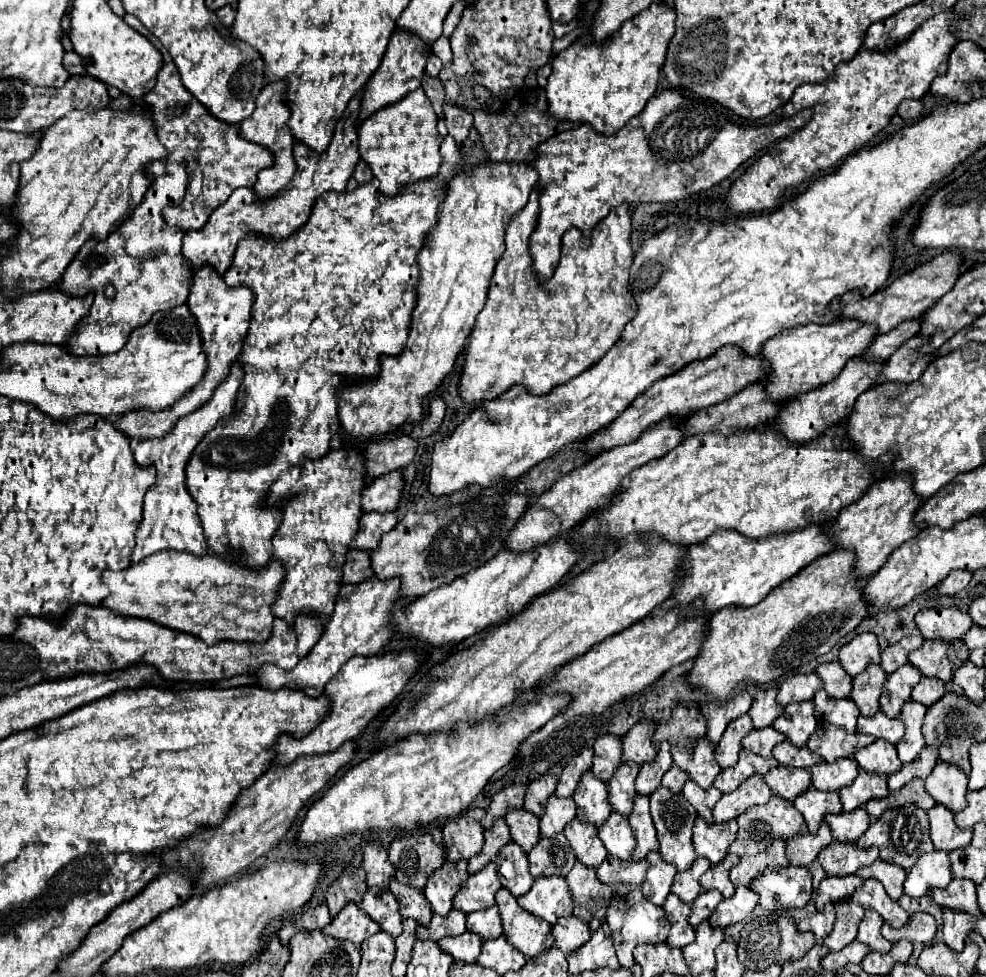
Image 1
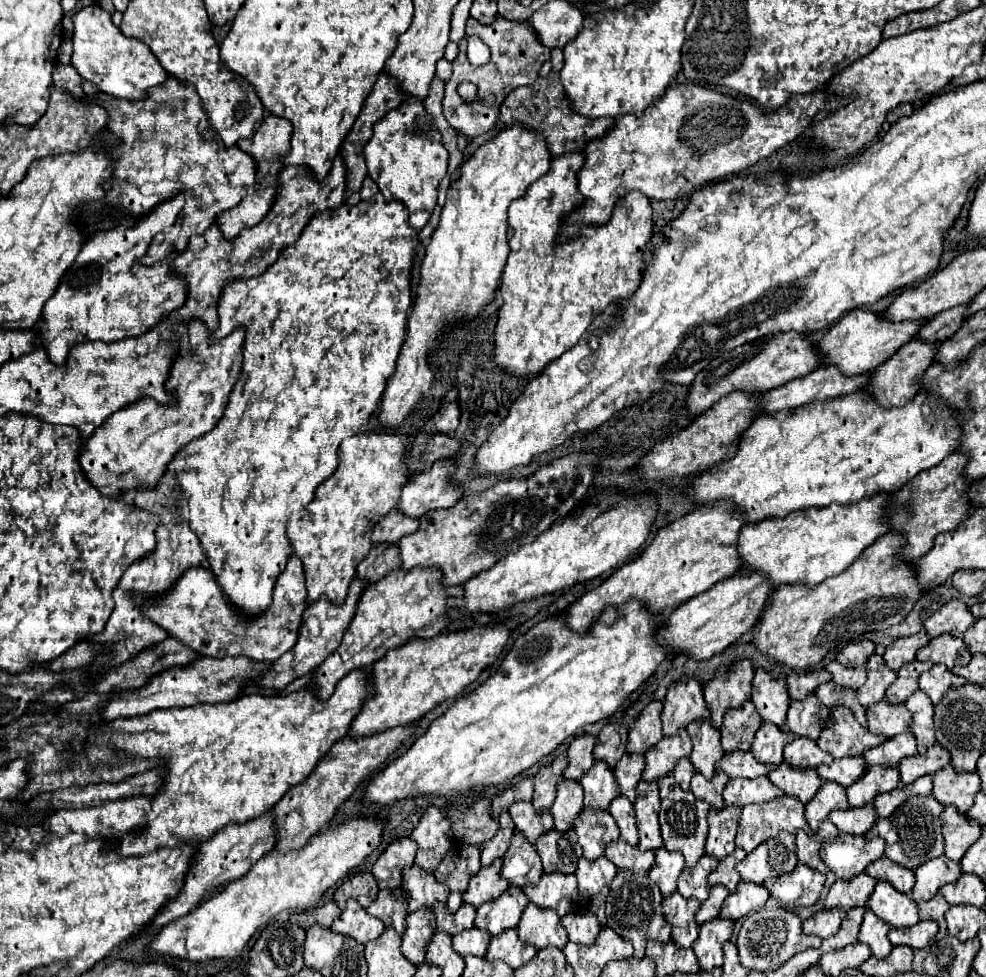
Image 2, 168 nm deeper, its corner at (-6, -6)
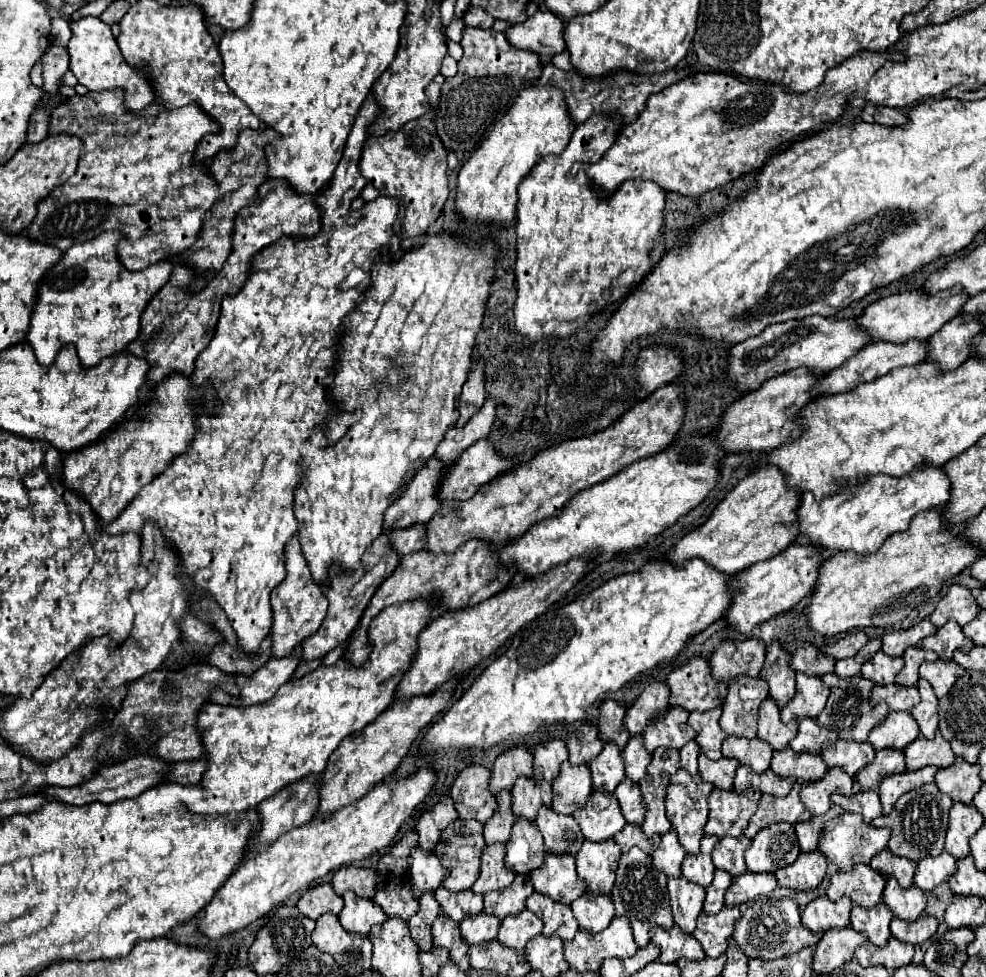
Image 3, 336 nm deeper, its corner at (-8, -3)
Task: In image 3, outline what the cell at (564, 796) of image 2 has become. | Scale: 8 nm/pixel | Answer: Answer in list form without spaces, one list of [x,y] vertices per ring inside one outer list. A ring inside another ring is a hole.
[[[564,761],[560,767],[560,775],[552,783],[554,787],[554,801],[552,809],[556,813],[572,815],[578,807],[582,807],[592,793],[592,777],[586,763],[572,765]]]

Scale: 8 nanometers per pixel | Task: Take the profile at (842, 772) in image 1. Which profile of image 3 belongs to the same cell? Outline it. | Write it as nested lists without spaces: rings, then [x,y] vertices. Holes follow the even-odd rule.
[[[842,741],[836,743],[824,743],[822,745],[822,759],[828,763],[828,767],[840,765],[846,769],[850,777],[856,777],[856,773],[874,761],[876,749],[870,743],[856,743],[856,741]]]

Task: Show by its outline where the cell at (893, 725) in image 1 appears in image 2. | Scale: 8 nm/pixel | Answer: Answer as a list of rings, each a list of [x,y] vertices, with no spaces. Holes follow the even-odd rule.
[[[878,702],[876,706],[872,706],[872,710],[866,712],[866,720],[872,734],[894,738],[902,732],[908,732],[912,724],[912,714],[906,706],[888,706],[888,702]]]

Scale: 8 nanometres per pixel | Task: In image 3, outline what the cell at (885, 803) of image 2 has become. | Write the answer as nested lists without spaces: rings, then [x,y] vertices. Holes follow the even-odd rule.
[[[922,767],[916,771],[904,771],[904,773],[894,773],[894,775],[882,777],[878,783],[882,811],[888,815],[900,795],[904,795],[906,791],[918,789],[924,783],[932,783],[936,771],[938,771],[936,767]]]

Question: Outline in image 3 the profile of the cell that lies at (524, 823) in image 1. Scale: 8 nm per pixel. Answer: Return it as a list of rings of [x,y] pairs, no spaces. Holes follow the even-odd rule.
[[[518,777],[512,787],[512,811],[516,817],[536,819],[538,809],[544,805],[540,783],[534,777]]]

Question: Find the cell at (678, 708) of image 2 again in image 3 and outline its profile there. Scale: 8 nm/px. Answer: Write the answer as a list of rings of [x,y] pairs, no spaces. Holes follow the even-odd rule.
[[[692,657],[690,661],[686,661],[682,667],[676,667],[672,669],[672,673],[668,675],[668,685],[670,685],[670,705],[676,707],[684,707],[686,711],[708,711],[708,709],[714,709],[714,707],[720,707],[726,699],[726,693],[728,693],[728,683],[726,681],[716,681],[712,677],[712,671],[710,671],[710,663],[708,659],[704,657]]]

